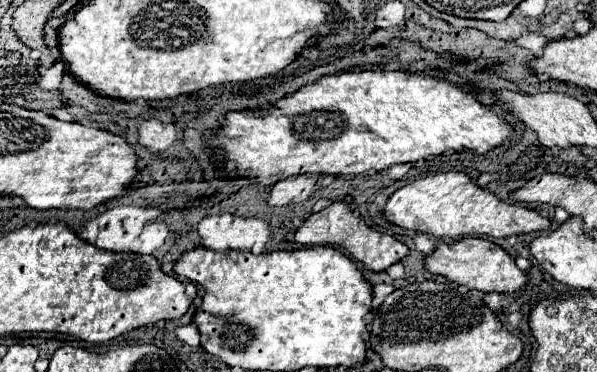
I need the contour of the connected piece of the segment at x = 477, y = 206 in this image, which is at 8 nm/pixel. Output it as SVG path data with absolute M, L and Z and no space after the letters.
M439 172L427 178L419 178L399 190L387 200L383 210L385 218L401 228L431 234L435 238L465 238L465 236L495 236L507 238L513 234L543 232L551 228L549 218L537 210L513 206L497 198L493 192L479 188L465 172Z

